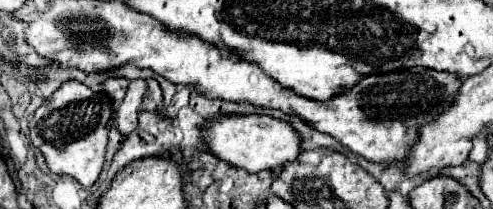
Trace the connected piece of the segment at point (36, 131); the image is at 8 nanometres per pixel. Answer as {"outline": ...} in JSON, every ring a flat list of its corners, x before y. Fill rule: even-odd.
{"outline":[[77,81,63,83,33,115,29,123,31,143,43,153,51,173,69,175,83,187,91,187,105,163,105,147,113,123,113,99,105,91]]}

